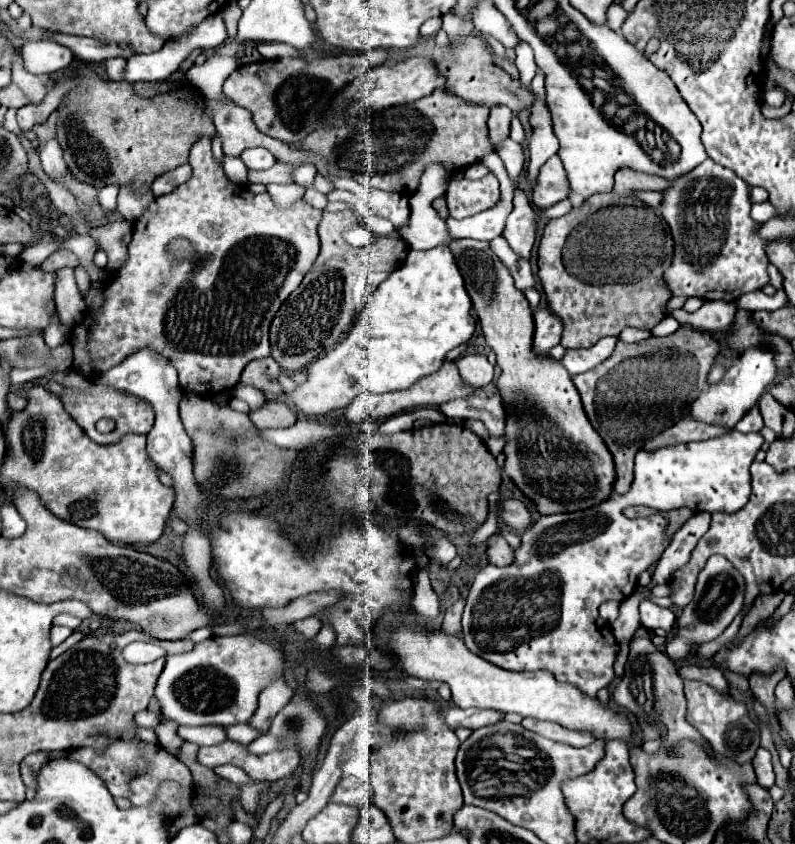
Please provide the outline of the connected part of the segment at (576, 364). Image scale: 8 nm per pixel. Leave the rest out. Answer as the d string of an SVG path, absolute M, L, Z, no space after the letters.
M602 338L594 348L588 350L568 350L562 358L562 366L568 370L570 376L588 372L596 368L600 362L604 362L608 356L612 356L616 348L618 338Z

